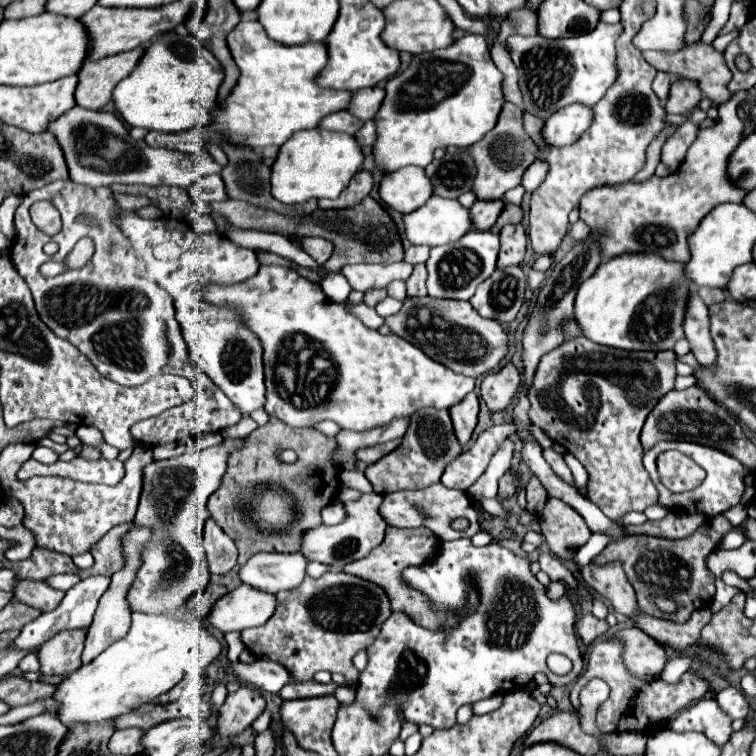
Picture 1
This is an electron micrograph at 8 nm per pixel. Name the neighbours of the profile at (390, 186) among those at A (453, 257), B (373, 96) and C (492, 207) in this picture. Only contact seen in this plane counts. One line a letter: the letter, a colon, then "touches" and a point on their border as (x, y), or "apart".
A: apart
B: apart
C: apart

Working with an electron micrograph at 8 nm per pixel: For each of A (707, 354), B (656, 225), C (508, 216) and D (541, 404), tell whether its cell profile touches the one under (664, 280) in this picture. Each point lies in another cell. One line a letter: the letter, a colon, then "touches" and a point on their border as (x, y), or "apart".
A: touches (685, 314)
B: touches (647, 252)
C: apart
D: touches (624, 349)

